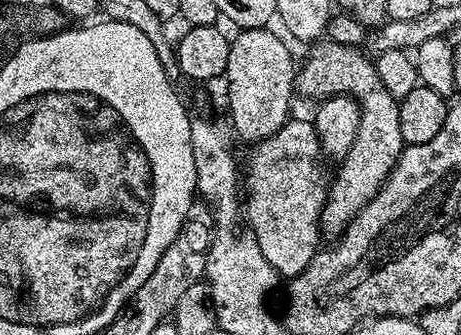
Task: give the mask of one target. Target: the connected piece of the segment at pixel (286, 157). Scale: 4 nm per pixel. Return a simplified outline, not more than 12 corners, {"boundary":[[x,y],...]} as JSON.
{"boundary":[[314,122],[256,142],[245,222],[276,276],[320,250]]}

